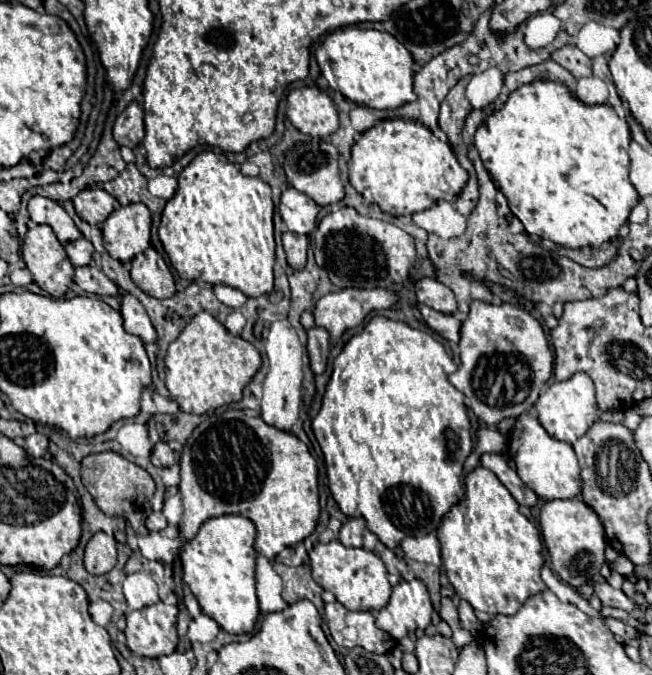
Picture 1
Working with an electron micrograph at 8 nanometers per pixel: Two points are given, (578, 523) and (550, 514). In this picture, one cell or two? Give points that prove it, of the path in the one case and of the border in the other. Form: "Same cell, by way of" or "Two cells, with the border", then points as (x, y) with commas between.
Same cell, by way of (564, 522)

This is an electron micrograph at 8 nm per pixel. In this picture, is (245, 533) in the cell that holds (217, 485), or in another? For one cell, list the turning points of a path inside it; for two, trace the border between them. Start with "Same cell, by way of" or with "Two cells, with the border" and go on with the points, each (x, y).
Two cells, with the border (186, 541), (192, 540), (197, 535), (203, 522), (206, 522), (209, 518), (239, 515), (249, 518), (255, 524), (256, 538), (254, 547), (258, 555)

